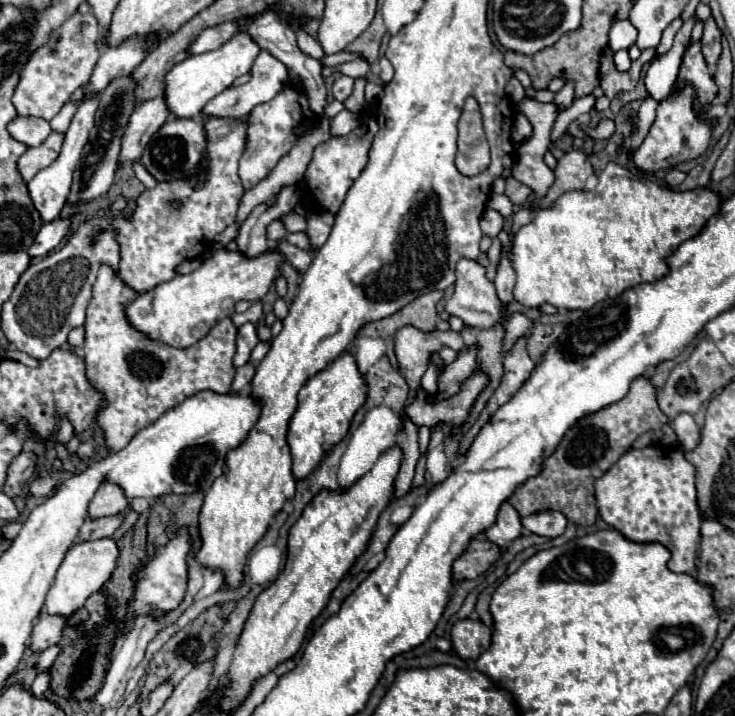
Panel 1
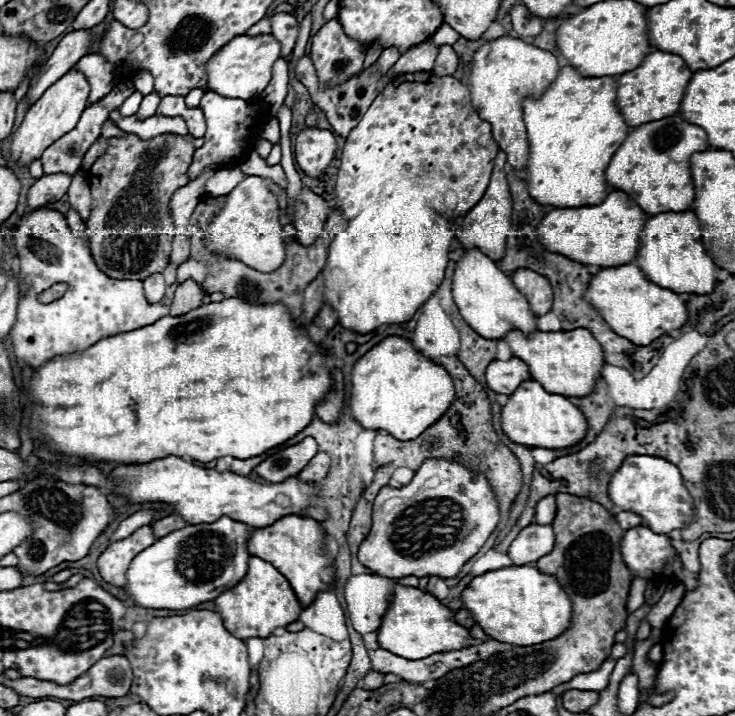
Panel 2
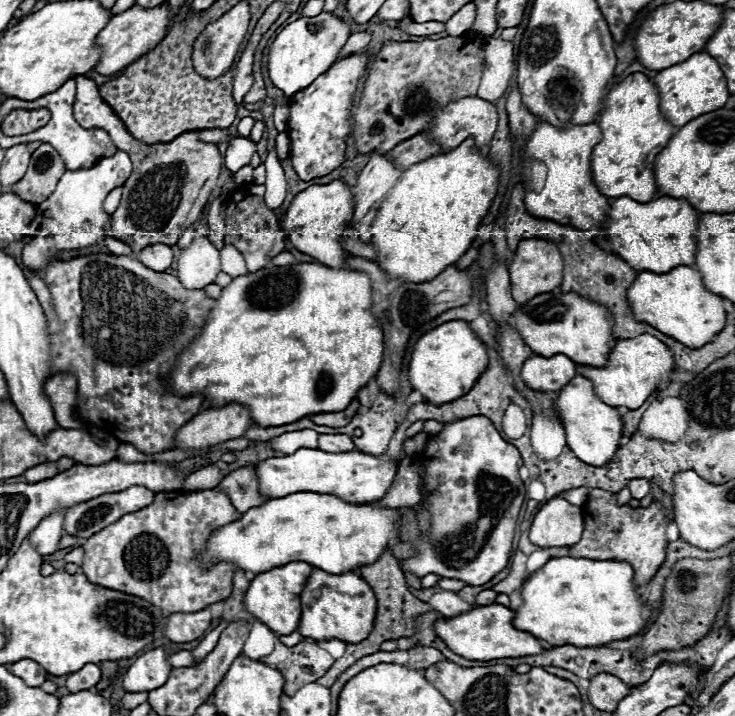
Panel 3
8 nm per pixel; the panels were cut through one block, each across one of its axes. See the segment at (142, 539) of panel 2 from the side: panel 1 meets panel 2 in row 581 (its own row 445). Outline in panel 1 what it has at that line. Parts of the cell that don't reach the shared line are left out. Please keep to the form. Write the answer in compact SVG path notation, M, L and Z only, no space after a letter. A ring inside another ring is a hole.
M108 264L100 266L84 324L86 340L82 346L82 358L86 364L86 378L106 400L106 406L96 414L96 422L104 432L108 454L122 450L140 428L154 422L184 398L200 390L214 390L220 394L230 392L236 374L232 358L236 352L238 328L232 318L216 322L194 346L174 348L148 338L128 322L126 308L136 296L138 292L126 286Z

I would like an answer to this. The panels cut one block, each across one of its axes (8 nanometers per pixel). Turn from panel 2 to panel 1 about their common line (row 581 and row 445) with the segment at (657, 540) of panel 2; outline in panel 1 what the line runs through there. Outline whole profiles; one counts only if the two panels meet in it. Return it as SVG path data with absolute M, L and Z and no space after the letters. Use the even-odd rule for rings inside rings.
M650 444L642 450L630 448L602 478L596 480L596 504L602 520L622 532L626 538L634 542L660 542L664 544L672 560L668 568L672 572L692 574L696 568L698 542L700 542L700 510L694 488L694 466L684 458L684 452L678 446L668 444Z

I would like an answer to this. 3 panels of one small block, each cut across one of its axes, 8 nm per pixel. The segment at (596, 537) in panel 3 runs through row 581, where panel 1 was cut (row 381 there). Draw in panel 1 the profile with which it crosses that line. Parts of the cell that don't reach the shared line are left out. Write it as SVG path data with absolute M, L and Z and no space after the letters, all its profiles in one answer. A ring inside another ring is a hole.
M638 376L622 400L580 418L566 432L554 454L544 460L540 474L518 486L508 502L520 512L520 516L542 510L558 510L574 524L590 526L598 514L594 500L594 480L600 478L640 434L648 430L662 430L664 424L670 424L670 418L658 408L656 388L648 378Z

